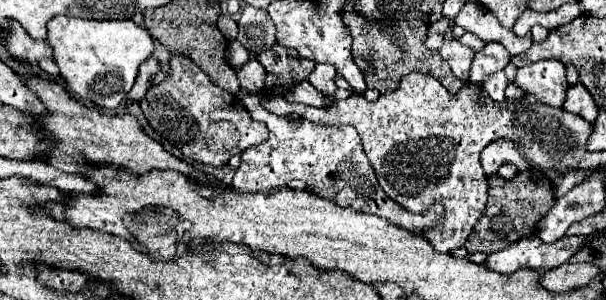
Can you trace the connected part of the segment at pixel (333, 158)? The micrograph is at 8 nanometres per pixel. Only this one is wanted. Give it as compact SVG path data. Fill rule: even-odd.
M259 95L241 97L249 115L257 121L263 121L269 130L269 136L261 145L249 147L241 153L239 169L233 177L233 187L245 193L271 193L279 187L287 187L287 181L301 179L307 183L309 191L321 199L329 199L339 207L353 207L361 213L373 213L389 219L401 229L423 235L423 229L433 227L443 217L443 207L433 205L425 215L415 215L399 207L393 199L381 191L375 173L367 155L363 153L361 139L353 127L335 129L315 125L311 121L291 121L285 117L271 115L259 103Z

